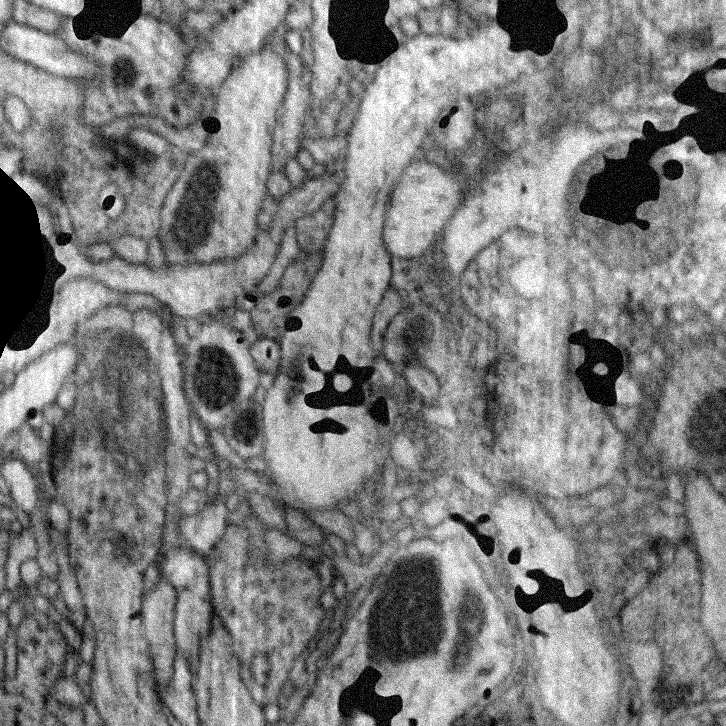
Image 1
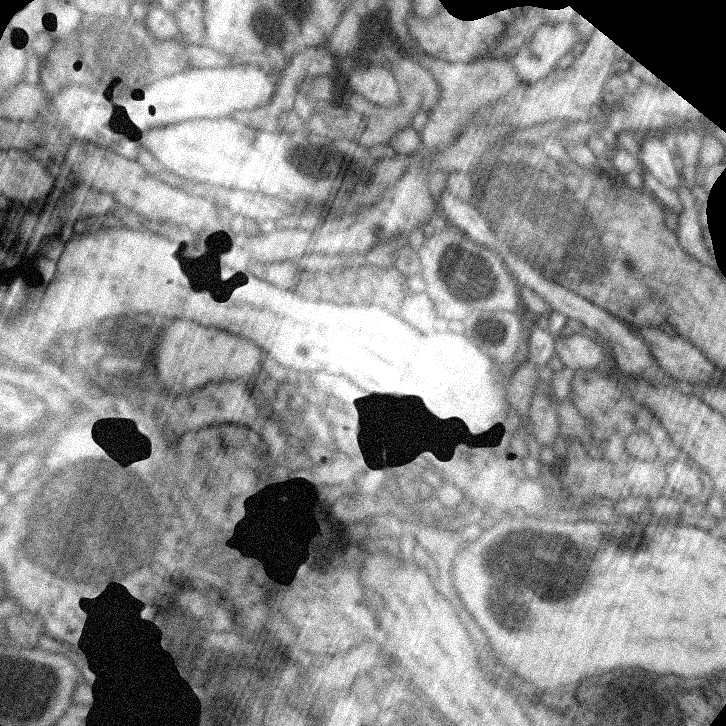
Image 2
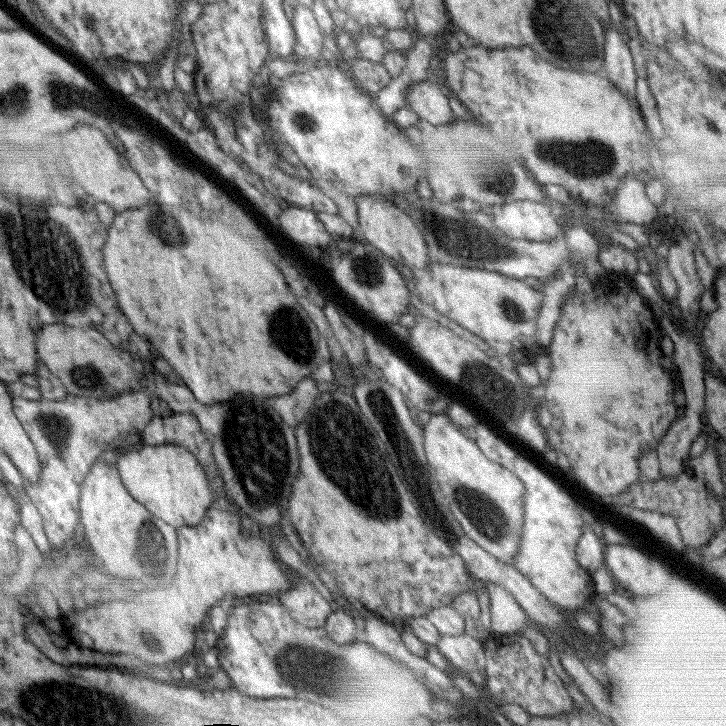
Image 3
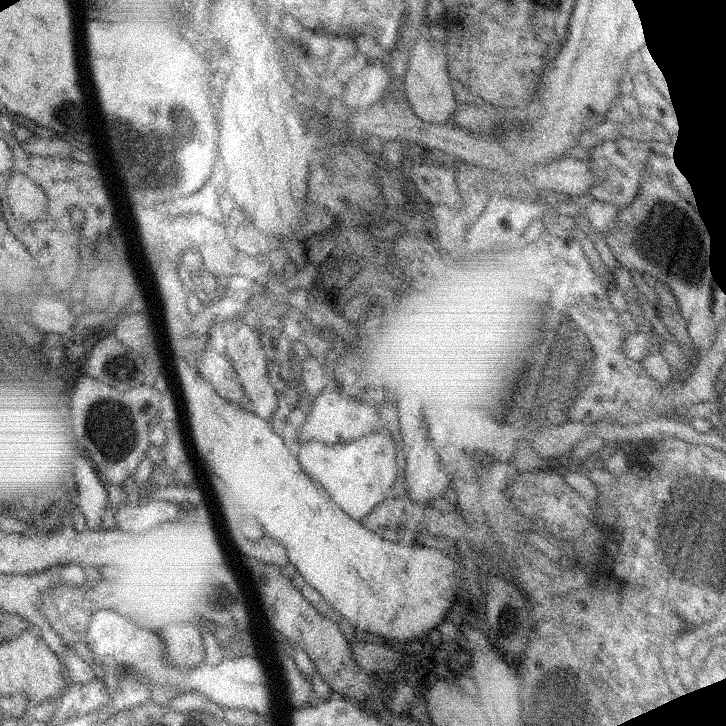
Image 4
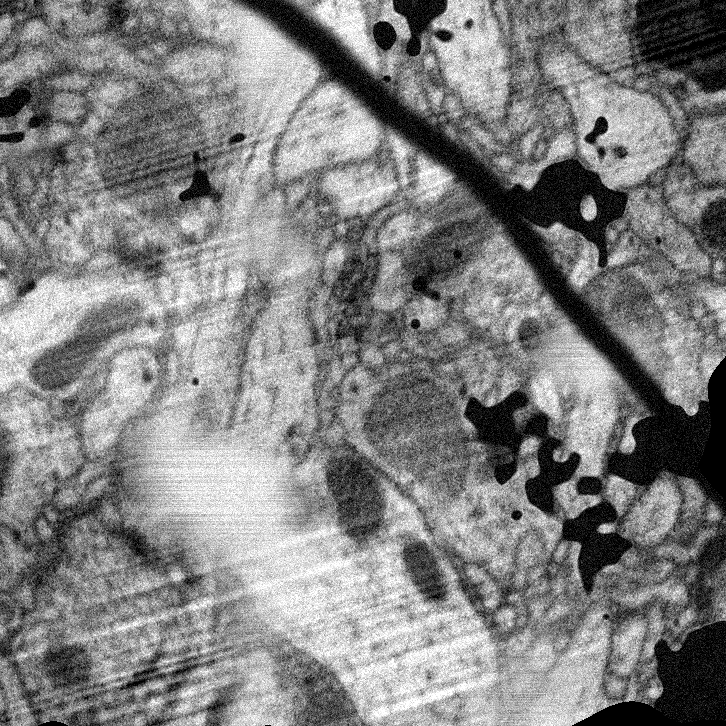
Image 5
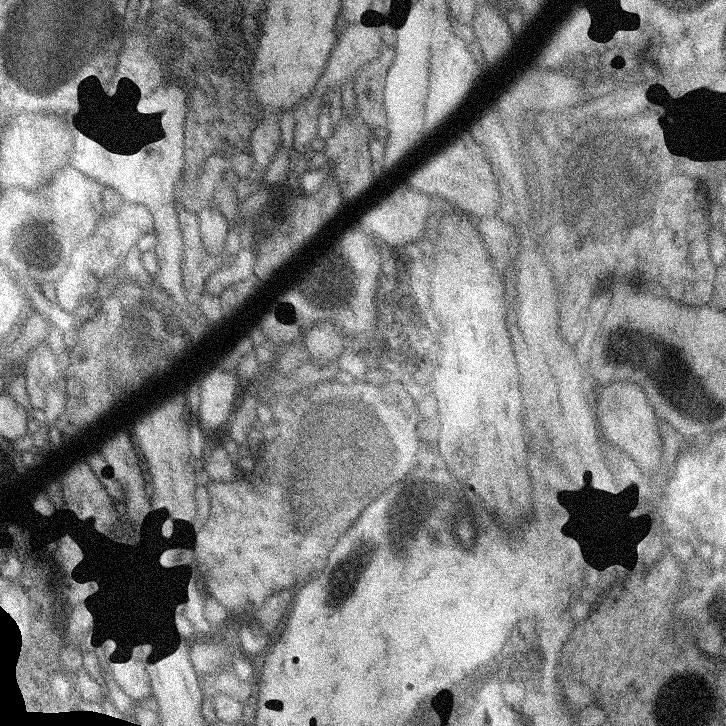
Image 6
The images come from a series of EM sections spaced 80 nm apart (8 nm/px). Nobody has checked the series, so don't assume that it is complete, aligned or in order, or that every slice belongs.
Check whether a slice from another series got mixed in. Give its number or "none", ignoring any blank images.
3

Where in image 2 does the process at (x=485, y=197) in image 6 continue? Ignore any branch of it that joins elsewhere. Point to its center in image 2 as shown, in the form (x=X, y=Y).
(x=190, y=355)

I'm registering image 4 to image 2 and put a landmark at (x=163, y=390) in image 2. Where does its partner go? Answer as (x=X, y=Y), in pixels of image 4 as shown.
(x=393, y=458)

